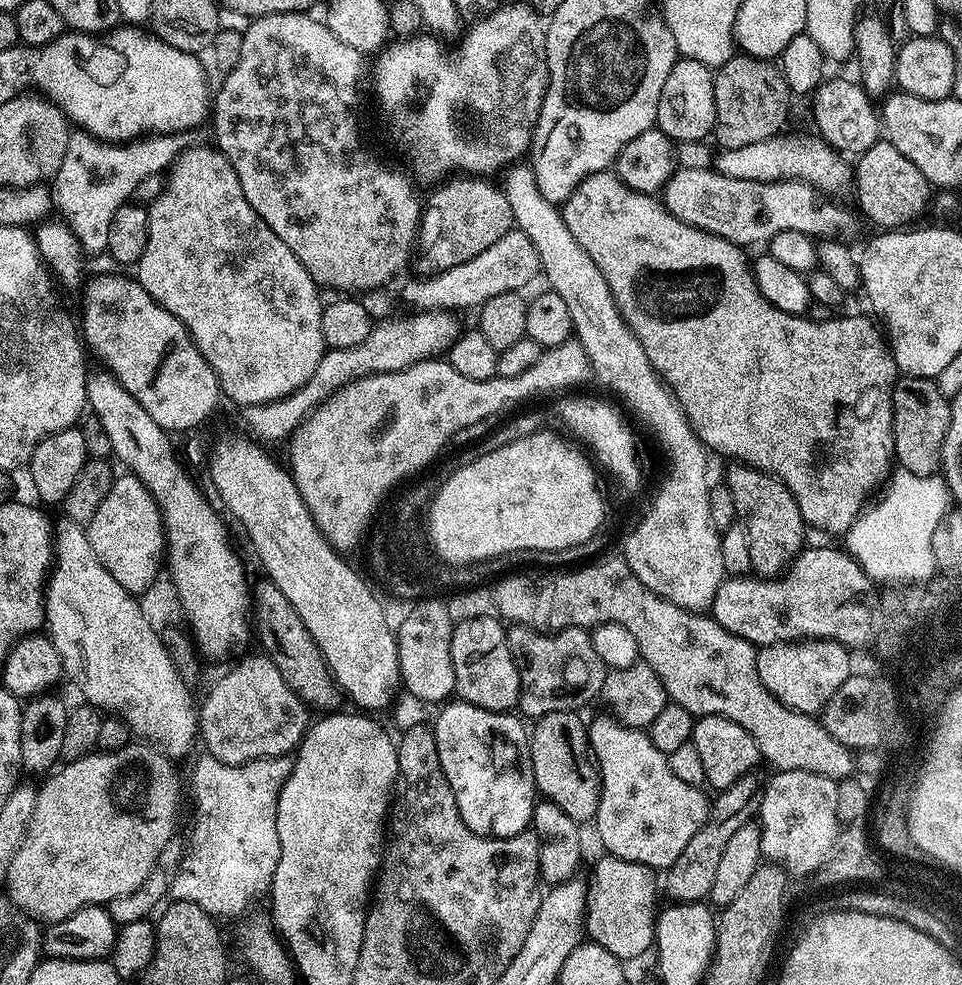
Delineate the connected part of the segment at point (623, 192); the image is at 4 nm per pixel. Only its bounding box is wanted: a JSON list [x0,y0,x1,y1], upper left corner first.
[562,170,898,534]

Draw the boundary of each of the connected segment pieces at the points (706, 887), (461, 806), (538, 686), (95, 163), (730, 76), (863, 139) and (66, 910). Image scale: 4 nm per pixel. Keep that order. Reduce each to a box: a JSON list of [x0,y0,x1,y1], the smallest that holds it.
[[662,774,762,904],[434,702,538,836],[507,626,610,718],[54,130,186,253],[712,54,794,150],[811,79,882,154],[6,746,176,924]]

